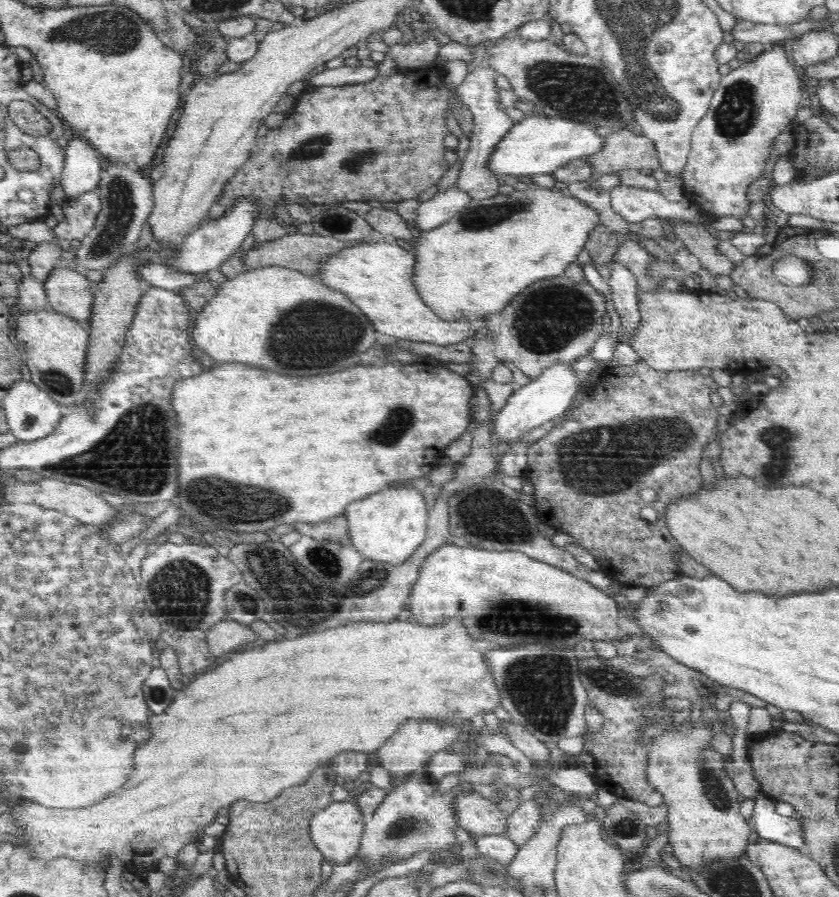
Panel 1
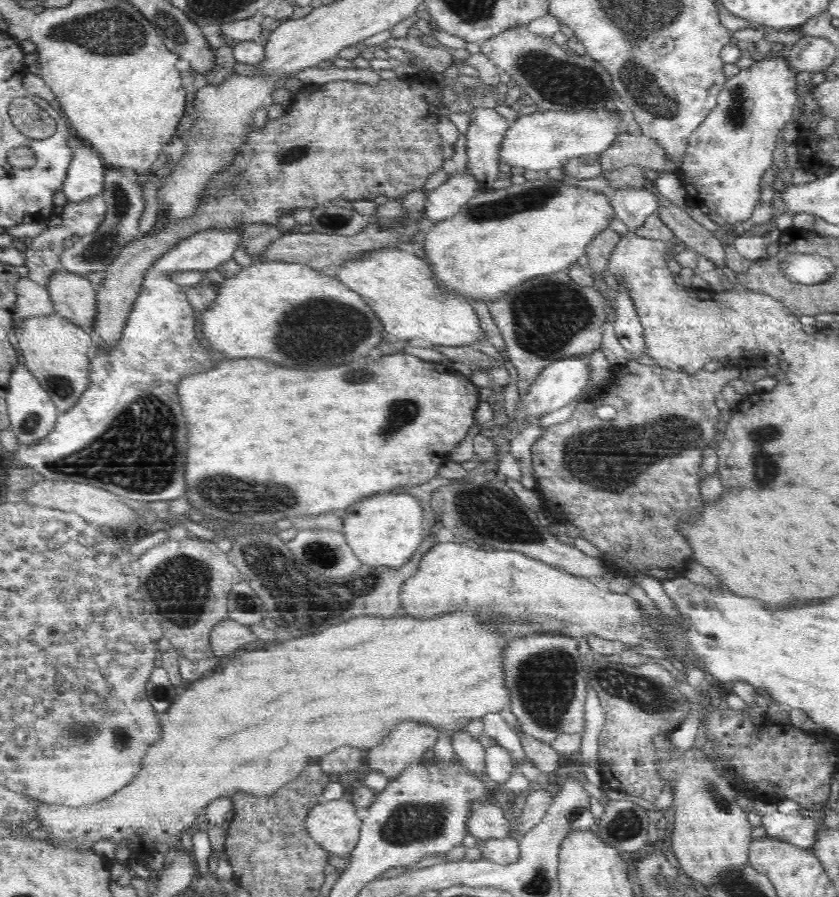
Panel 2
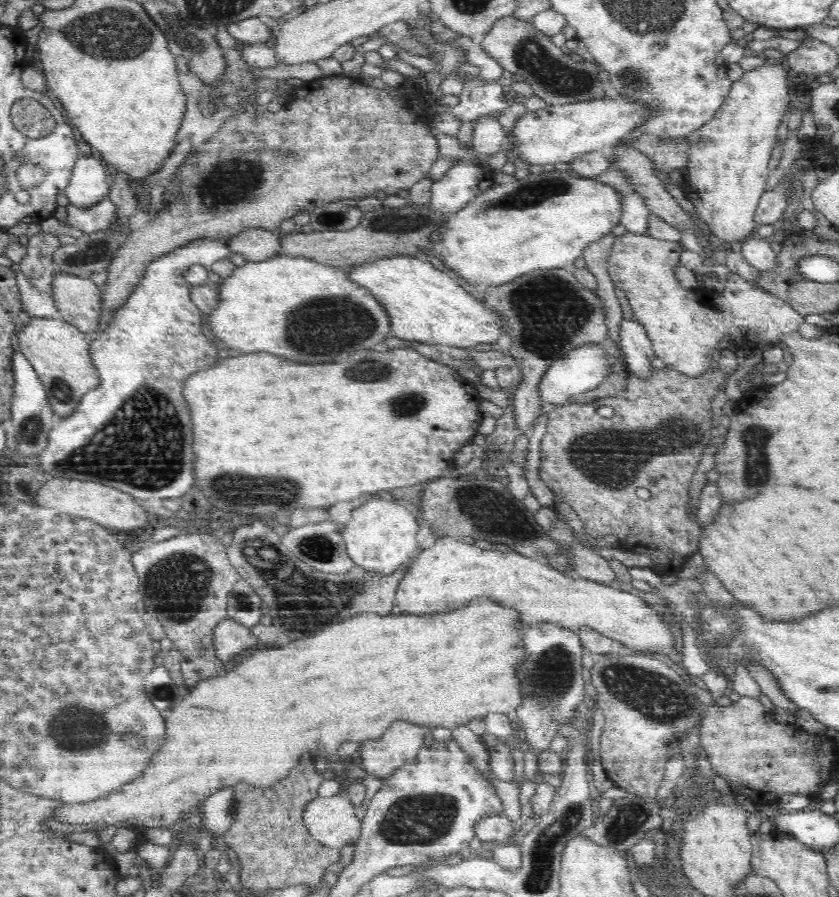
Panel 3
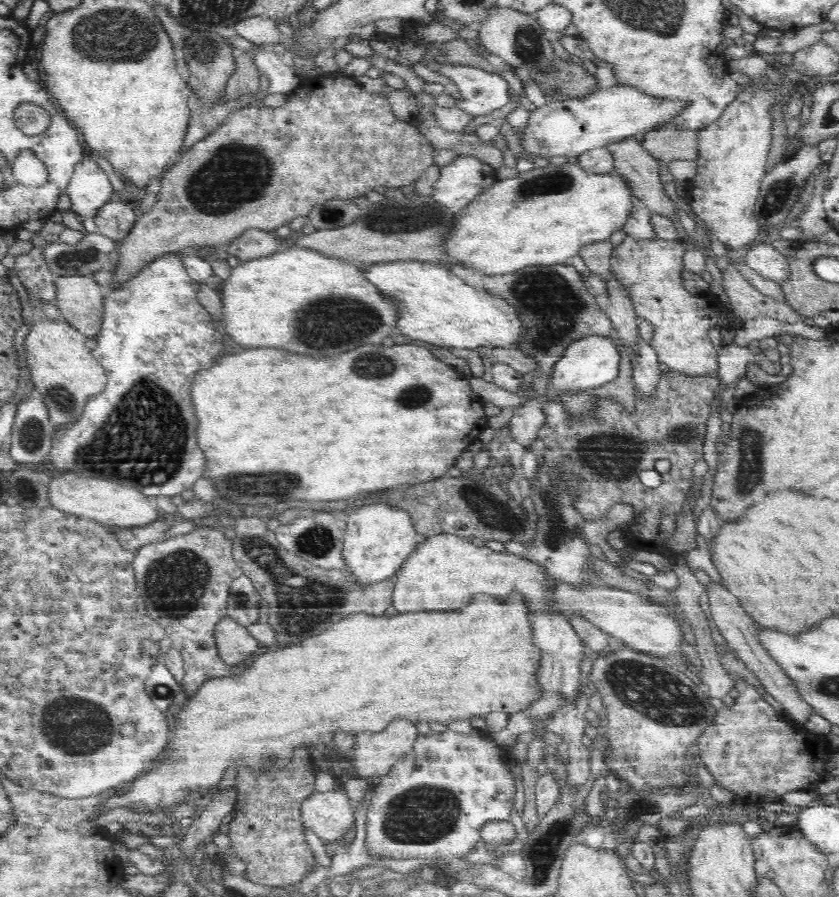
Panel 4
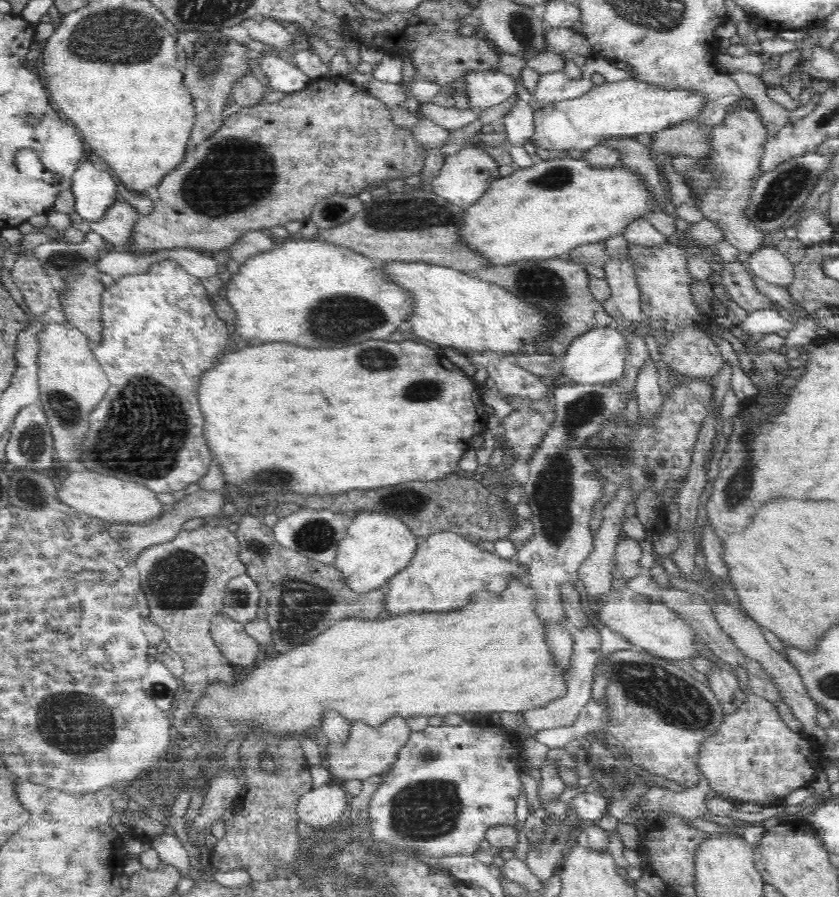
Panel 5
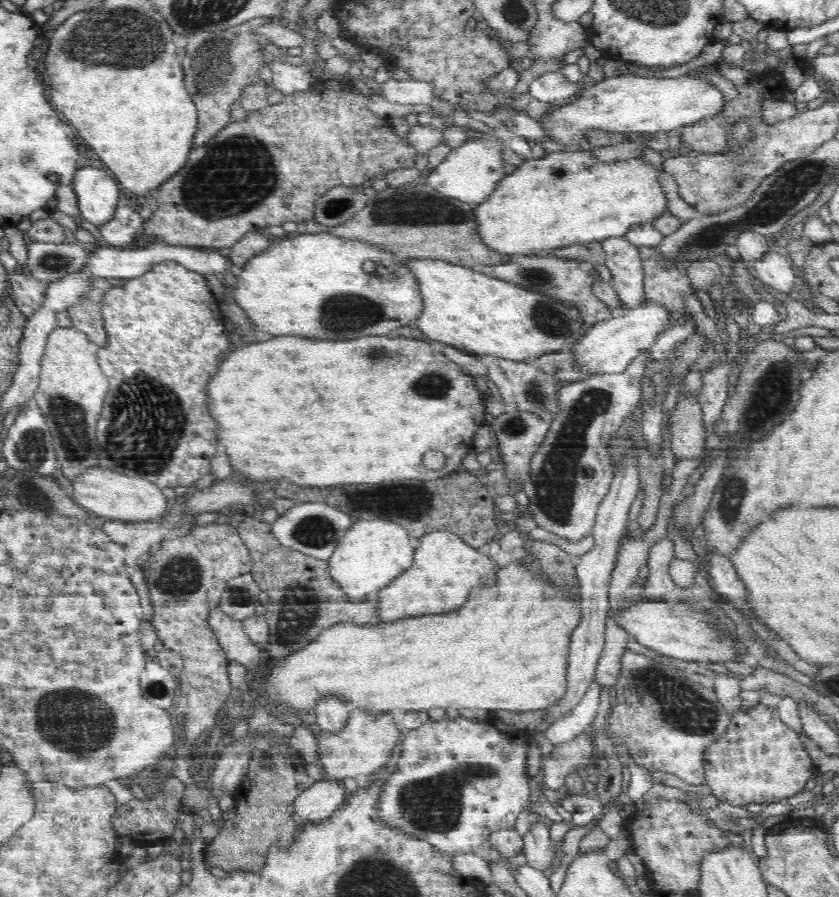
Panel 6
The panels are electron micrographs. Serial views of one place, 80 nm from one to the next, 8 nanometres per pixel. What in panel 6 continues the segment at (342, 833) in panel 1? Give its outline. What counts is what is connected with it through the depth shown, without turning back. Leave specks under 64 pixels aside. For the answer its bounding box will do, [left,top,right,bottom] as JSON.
[294,779,344,822]

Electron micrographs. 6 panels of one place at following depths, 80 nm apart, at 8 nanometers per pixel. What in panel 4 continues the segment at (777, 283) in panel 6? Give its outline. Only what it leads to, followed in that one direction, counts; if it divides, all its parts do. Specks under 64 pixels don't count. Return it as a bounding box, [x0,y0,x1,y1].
[744,243,790,283]

